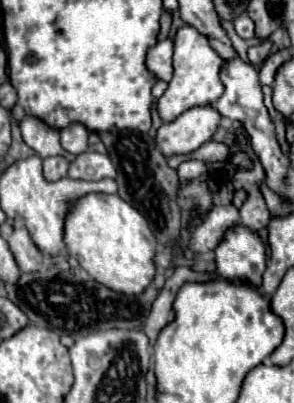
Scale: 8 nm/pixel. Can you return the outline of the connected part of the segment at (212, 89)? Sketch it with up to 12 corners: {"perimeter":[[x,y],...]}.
{"perimeter":[[190,25],[174,37],[174,75],[156,111],[170,123],[224,93],[222,61]]}

